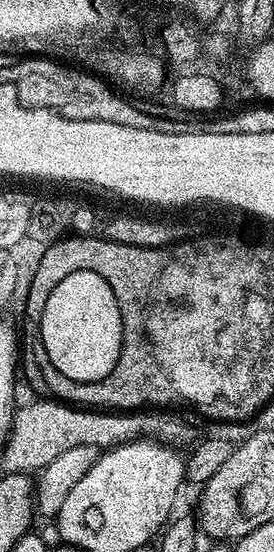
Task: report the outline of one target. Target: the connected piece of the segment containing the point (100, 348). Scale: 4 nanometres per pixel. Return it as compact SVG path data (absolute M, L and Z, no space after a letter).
M73 272L47 293L38 339L55 373L77 381L102 380L115 366L123 343L123 325L113 288L97 272Z

